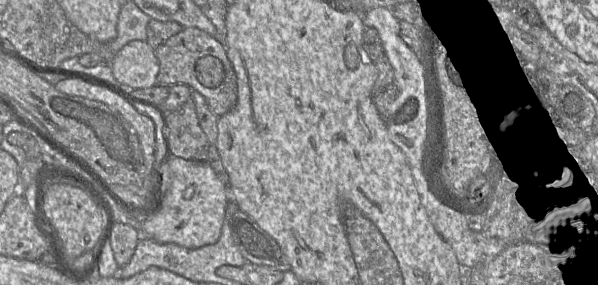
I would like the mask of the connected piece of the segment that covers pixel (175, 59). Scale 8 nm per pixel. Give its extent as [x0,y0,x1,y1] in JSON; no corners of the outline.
[156,28,237,117]

